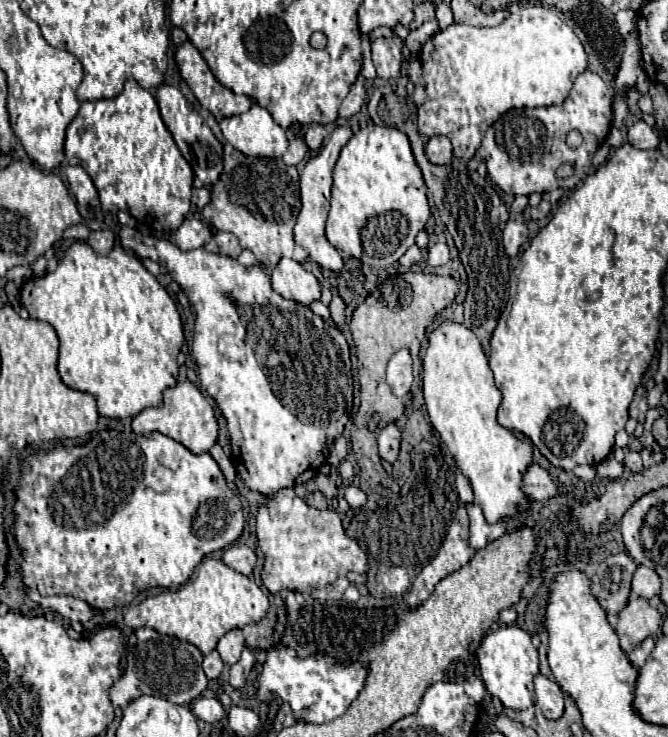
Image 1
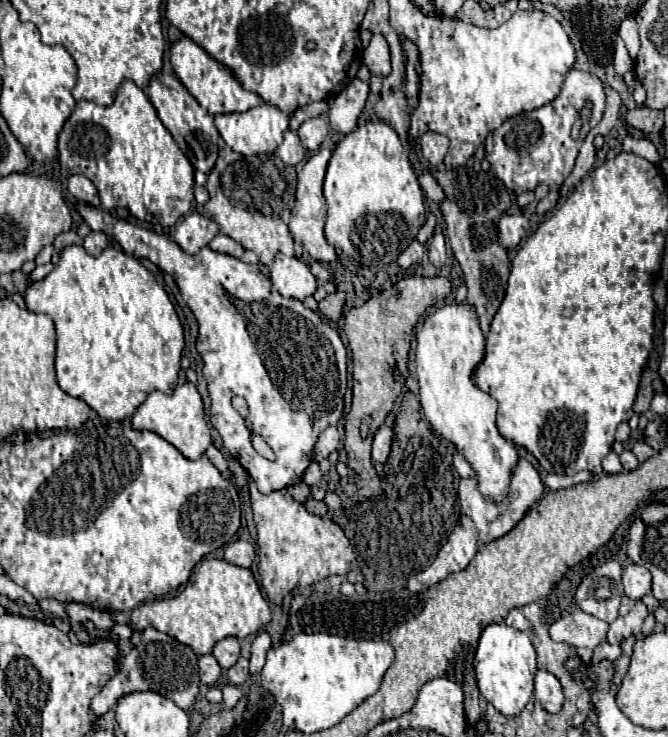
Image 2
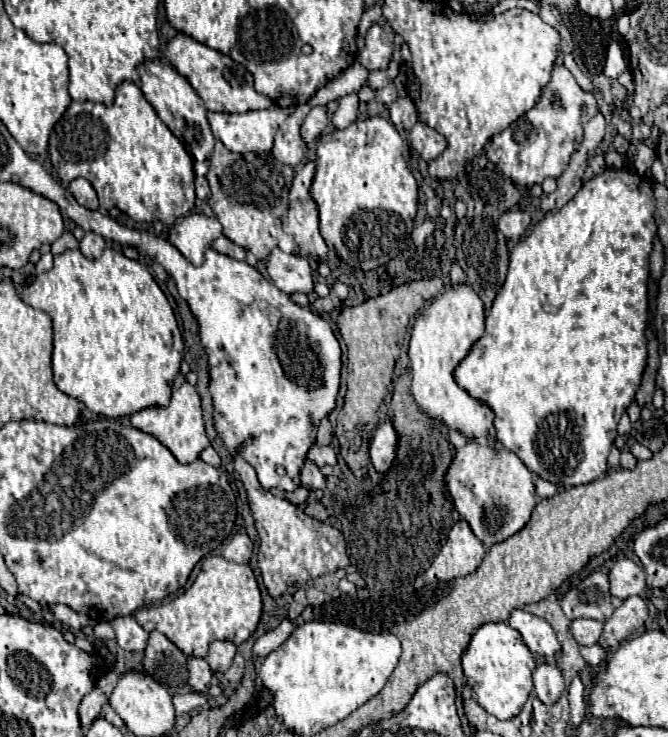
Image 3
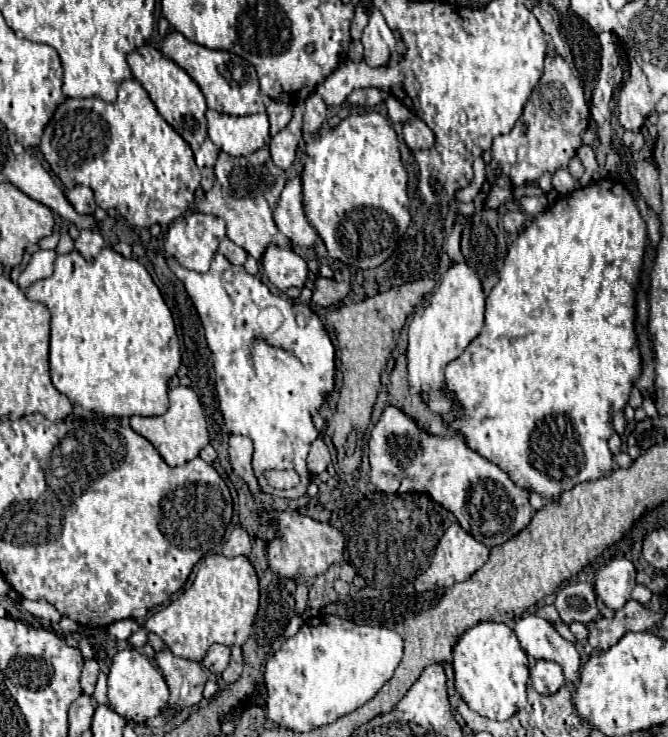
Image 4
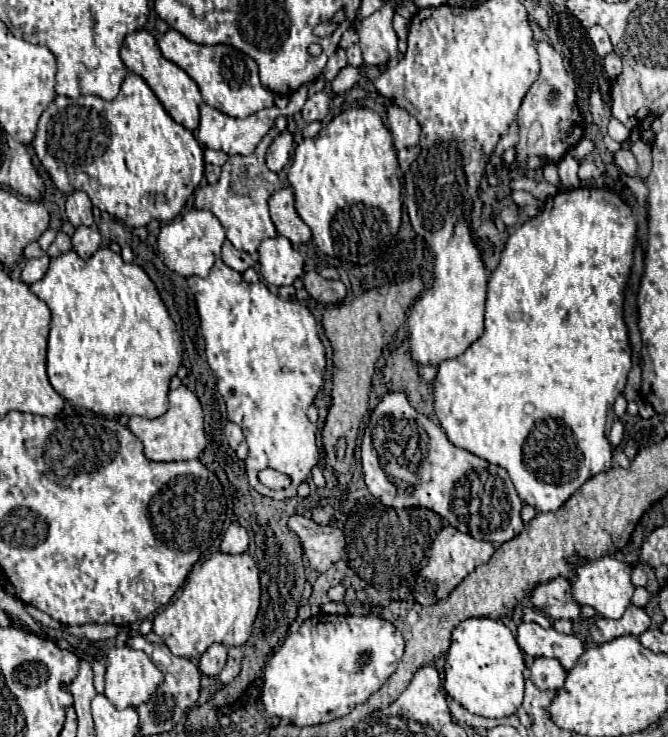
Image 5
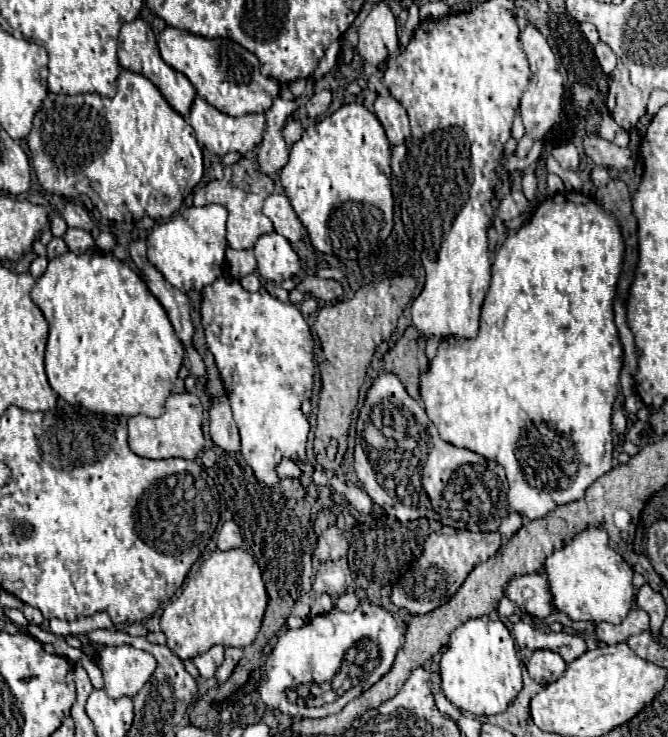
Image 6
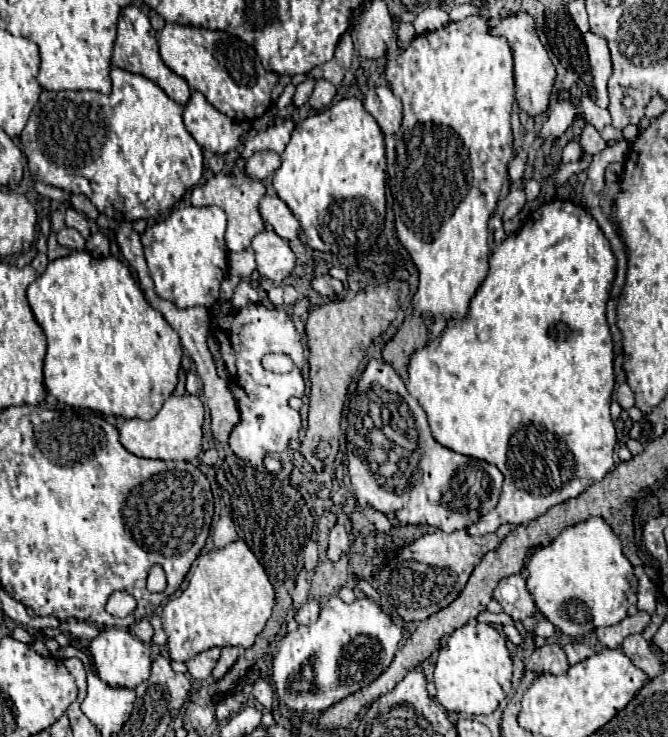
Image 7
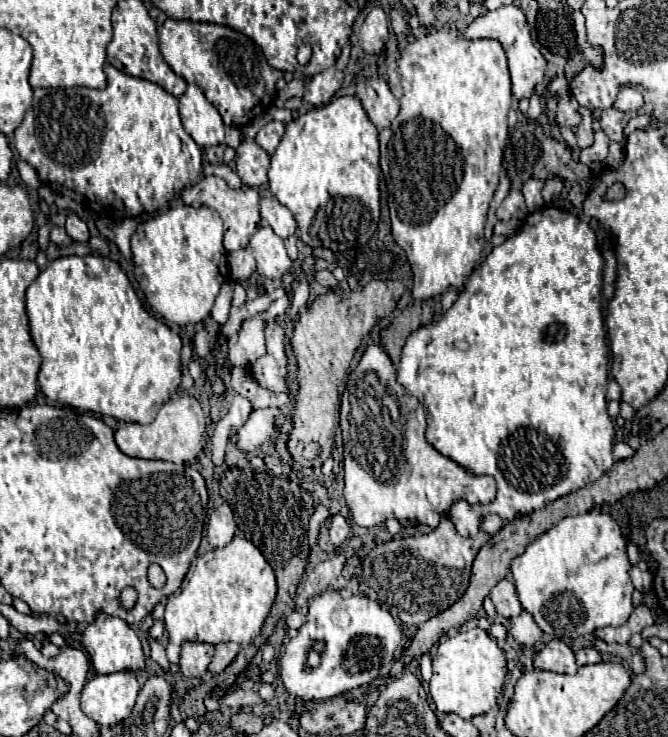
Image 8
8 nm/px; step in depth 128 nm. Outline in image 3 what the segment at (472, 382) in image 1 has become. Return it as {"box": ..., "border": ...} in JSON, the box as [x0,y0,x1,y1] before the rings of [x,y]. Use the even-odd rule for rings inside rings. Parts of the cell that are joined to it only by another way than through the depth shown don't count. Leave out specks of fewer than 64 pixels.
{"box":[408,284,496,442],"border":[[[458,284],[456,288],[444,290],[440,296],[436,296],[436,300],[432,300],[424,310],[424,316],[416,318],[410,334],[408,356],[412,362],[412,396],[424,414],[446,428],[456,430],[470,440],[486,438],[488,442],[496,442],[492,424],[494,412],[490,406],[472,398],[454,380],[454,368],[468,356],[470,348],[482,338],[482,334],[484,304],[470,284]]]}

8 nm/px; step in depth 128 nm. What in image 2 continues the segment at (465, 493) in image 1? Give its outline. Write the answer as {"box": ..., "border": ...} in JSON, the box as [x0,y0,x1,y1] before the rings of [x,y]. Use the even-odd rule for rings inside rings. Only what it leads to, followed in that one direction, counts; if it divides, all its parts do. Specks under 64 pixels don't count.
{"box":[453,450,474,478],"border":[[[458,450],[455,451],[453,456],[453,467],[457,471],[460,478],[468,478],[474,474],[467,460],[462,456],[462,454],[460,454]]]}

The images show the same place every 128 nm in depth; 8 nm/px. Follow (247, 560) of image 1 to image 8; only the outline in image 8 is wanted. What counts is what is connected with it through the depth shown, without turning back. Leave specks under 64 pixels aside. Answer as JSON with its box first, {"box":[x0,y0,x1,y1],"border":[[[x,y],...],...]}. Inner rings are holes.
{"box":[206,504,236,548],"border":[[[222,504],[210,514],[206,536],[214,548],[224,548],[234,538],[234,530],[236,530],[236,522],[228,504]]]}

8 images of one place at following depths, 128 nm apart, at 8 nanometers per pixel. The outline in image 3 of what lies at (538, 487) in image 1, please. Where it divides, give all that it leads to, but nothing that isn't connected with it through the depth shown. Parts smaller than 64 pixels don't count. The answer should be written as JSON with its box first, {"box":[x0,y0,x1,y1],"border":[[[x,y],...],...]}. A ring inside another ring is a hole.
{"box":[446,442,536,548],"border":[[[468,442],[464,448],[456,450],[452,466],[446,474],[446,484],[456,510],[486,548],[516,534],[530,520],[530,514],[536,506],[532,472],[514,452],[506,452],[502,444],[492,446]]]}

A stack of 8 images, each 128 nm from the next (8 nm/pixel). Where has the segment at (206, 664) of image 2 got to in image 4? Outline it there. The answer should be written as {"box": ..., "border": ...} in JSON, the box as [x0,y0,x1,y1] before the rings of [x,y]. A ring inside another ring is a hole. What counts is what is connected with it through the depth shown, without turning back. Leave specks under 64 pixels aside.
{"box":[154,650,208,708],"border":[[[170,650],[154,654],[158,666],[164,672],[166,684],[170,688],[170,708],[188,708],[202,700],[202,690],[208,680],[208,670],[200,662],[174,656]]]}

